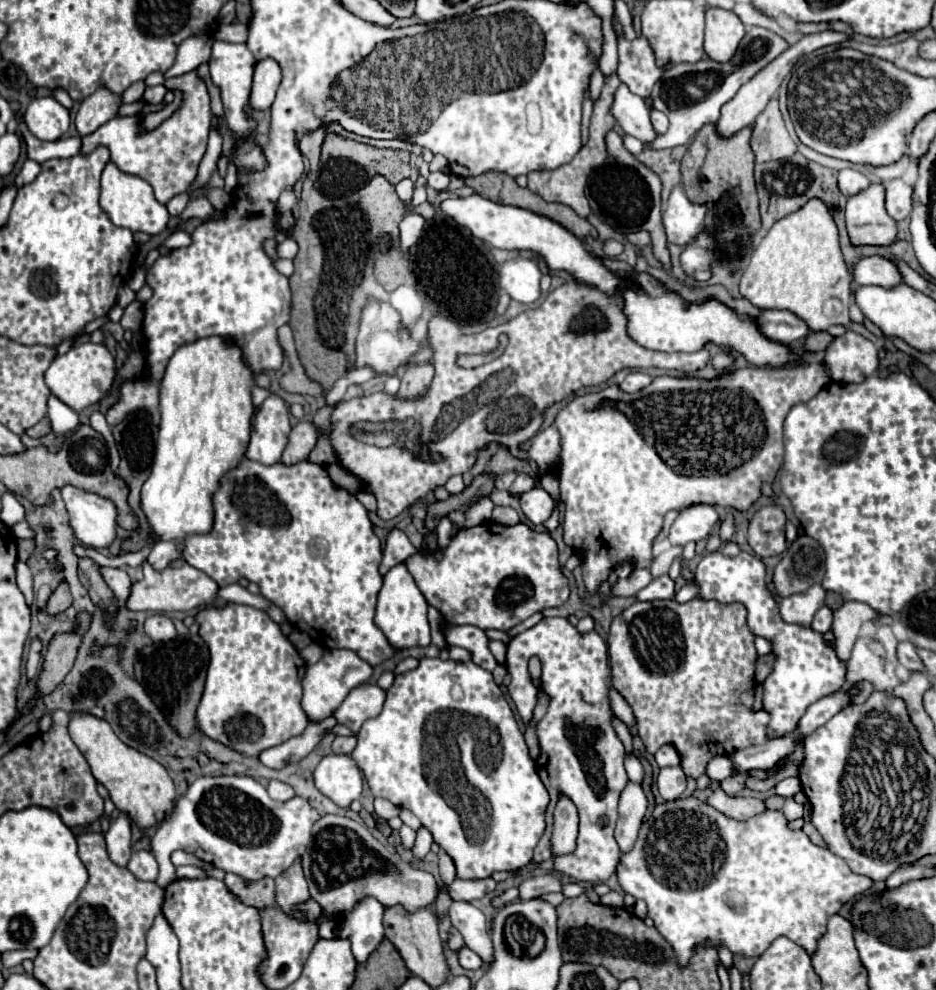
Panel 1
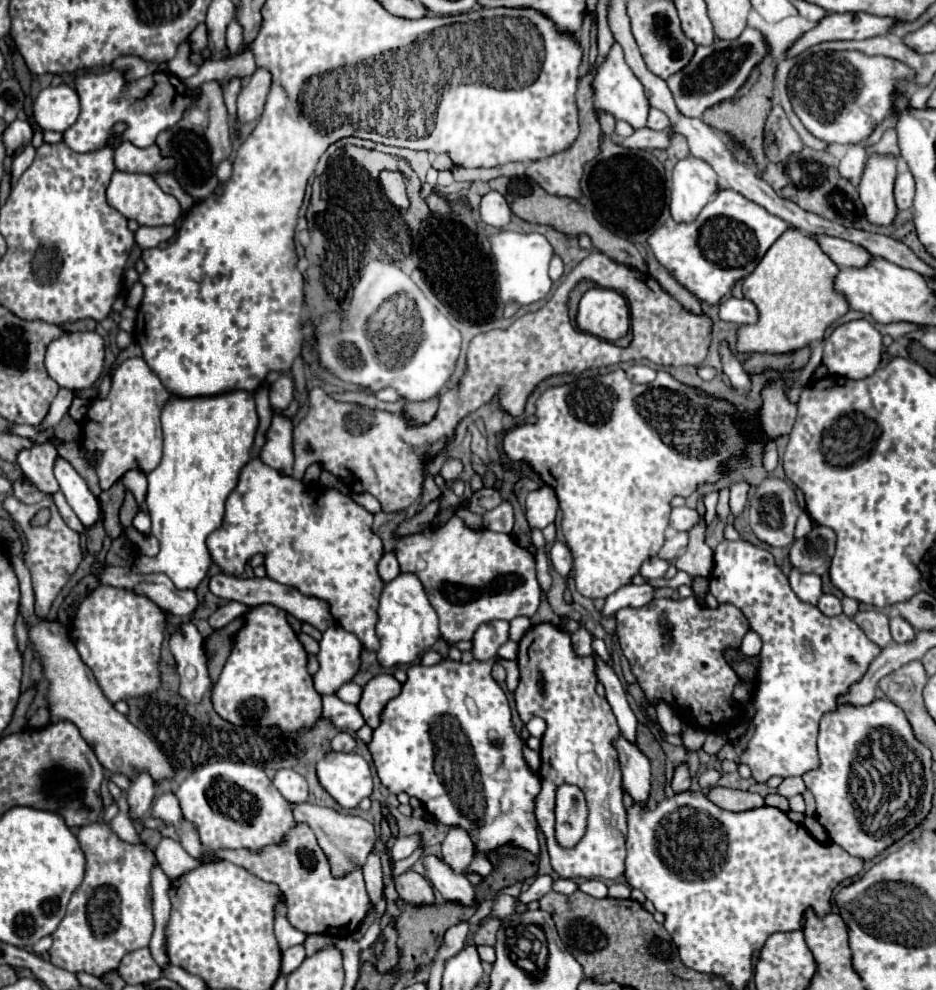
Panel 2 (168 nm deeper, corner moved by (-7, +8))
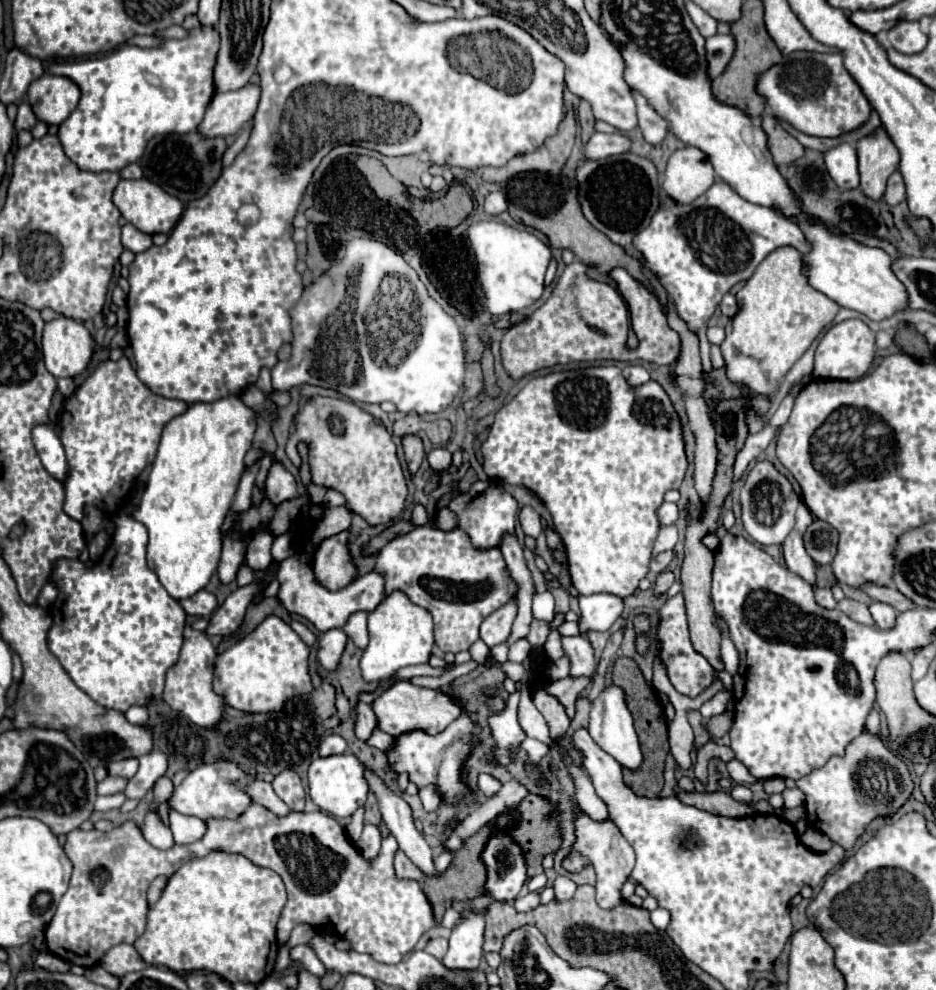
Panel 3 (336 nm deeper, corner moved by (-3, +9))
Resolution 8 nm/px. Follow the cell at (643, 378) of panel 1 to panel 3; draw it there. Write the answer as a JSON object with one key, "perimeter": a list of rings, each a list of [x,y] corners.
{"perimeter":[[[632,364],[632,366],[626,366],[624,370],[622,370],[622,374],[624,374],[624,378],[626,378],[626,382],[630,384],[630,386],[642,386],[642,384],[646,384],[648,380],[650,380],[650,376],[648,376],[648,372],[642,368],[642,366],[638,366],[638,364]]]}

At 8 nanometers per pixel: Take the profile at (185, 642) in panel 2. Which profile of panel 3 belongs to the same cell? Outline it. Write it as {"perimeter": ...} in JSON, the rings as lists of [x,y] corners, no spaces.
{"perimeter":[[[190,626],[184,630],[184,644],[180,650],[178,662],[168,670],[166,674],[166,688],[164,688],[164,702],[174,708],[176,712],[182,712],[194,726],[216,730],[218,722],[224,718],[224,708],[226,702],[220,694],[214,692],[212,688],[212,674],[214,674],[214,658],[216,658],[216,648],[208,640],[204,632],[198,632]]]}

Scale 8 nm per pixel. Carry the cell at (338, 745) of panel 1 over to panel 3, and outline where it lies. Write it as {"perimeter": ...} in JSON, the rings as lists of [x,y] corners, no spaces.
{"perimeter":[[[330,734],[320,744],[320,756],[332,756],[332,754],[344,754],[344,752],[346,752],[346,742],[338,734]]]}

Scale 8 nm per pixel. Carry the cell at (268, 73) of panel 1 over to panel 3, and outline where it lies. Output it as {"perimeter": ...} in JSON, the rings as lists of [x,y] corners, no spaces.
{"perimeter":[[[248,84],[234,92],[216,92],[196,132],[204,138],[234,136],[248,120],[254,118],[258,100],[260,86],[256,84]]]}

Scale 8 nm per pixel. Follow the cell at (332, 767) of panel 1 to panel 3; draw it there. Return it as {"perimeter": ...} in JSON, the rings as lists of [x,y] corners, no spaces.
{"perimeter":[[[340,754],[314,760],[308,768],[308,780],[312,802],[334,818],[352,816],[366,802],[368,796],[366,780],[362,780],[362,762],[354,754]]]}

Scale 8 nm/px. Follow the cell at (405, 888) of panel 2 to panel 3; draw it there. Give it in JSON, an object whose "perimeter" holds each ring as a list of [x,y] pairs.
{"perimeter":[[[398,850],[396,852],[396,858],[394,858],[394,868],[396,868],[396,872],[398,872],[398,876],[402,876],[402,878],[412,878],[412,880],[422,880],[422,872],[420,872],[420,868],[402,852],[402,850]]]}

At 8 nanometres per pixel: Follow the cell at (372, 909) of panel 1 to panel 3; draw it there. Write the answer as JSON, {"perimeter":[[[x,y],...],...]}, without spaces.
{"perimeter":[[[364,824],[364,830],[362,830],[362,836],[360,840],[356,842],[358,850],[362,852],[364,858],[374,858],[378,852],[380,852],[380,830],[378,826],[374,824]]]}

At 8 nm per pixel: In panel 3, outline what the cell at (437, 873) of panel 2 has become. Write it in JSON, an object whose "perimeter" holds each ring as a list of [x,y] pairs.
{"perimeter":[[[364,768],[364,778],[368,782],[370,792],[378,802],[378,810],[382,814],[384,824],[388,826],[390,834],[396,838],[400,850],[426,874],[434,876],[434,860],[432,850],[426,844],[424,836],[414,826],[414,816],[408,802],[394,790],[386,786],[386,782],[370,768]]]}

